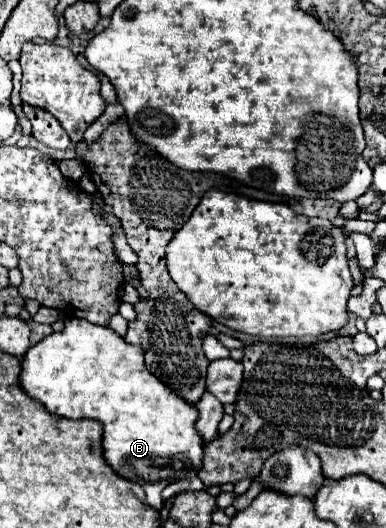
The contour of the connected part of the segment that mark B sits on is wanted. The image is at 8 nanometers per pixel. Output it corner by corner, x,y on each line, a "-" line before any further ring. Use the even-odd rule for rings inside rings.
82,318
66,320
62,332
52,332
42,338
38,344
30,346
22,356
20,386
22,390
42,402
48,412
66,418
92,418
104,426
102,448
104,460
108,466
126,480
140,484
148,496
148,504
156,508
162,504
162,498
156,500
156,494
174,480
194,476
202,466
202,438
194,428
196,408
188,406
180,396
174,396
150,370
144,366
142,350
130,346
114,330
106,326
96,326

